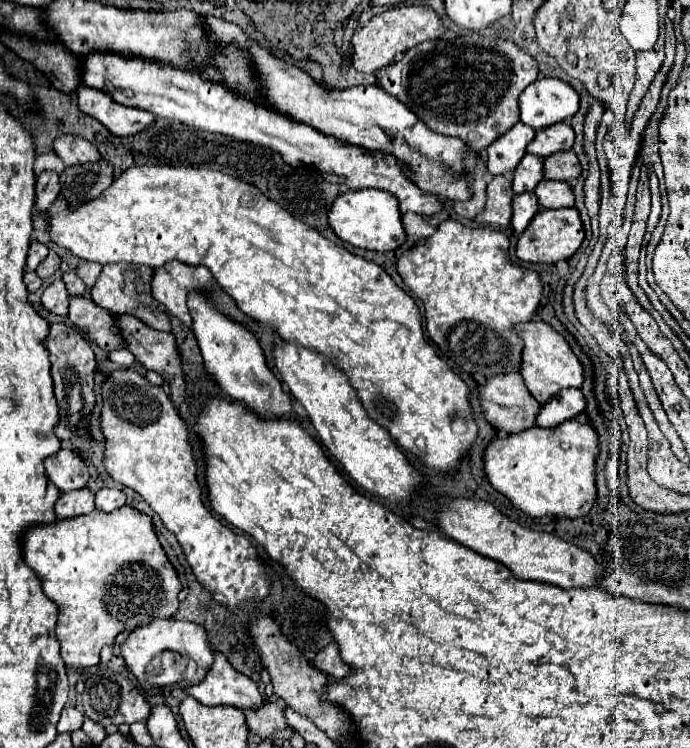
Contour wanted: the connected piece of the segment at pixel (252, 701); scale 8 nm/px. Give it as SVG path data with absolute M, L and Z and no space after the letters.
M214 652L216 660L208 676L196 684L188 686L186 694L194 696L204 706L234 706L240 710L258 710L264 704L264 696L258 690L258 684L232 668L224 654Z

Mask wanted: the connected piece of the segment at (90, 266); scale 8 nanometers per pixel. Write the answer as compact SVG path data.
M82 262L80 266L78 266L78 270L76 270L76 274L84 280L84 284L86 284L86 298L90 298L90 286L94 286L94 282L98 280L98 276L100 276L100 272L102 272L102 264L94 264L94 262Z

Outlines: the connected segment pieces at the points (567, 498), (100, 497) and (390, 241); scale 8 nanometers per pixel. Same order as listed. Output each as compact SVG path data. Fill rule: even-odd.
M566 420L554 428L528 428L526 432L494 438L484 446L484 472L494 490L504 494L518 510L532 518L580 518L582 508L596 500L594 460L598 434L590 424Z
M102 488L96 492L96 508L104 512L112 512L116 508L122 508L126 504L124 492L116 488Z
M348 190L334 200L328 212L328 224L342 242L376 252L396 250L406 240L400 218L402 214L398 210L396 198L382 190Z

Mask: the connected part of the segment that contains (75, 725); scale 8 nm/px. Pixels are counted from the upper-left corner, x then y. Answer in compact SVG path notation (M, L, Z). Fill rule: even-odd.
M66 706L60 714L60 720L58 720L58 732L74 732L82 726L82 722L84 722L82 712L78 712L76 708Z

